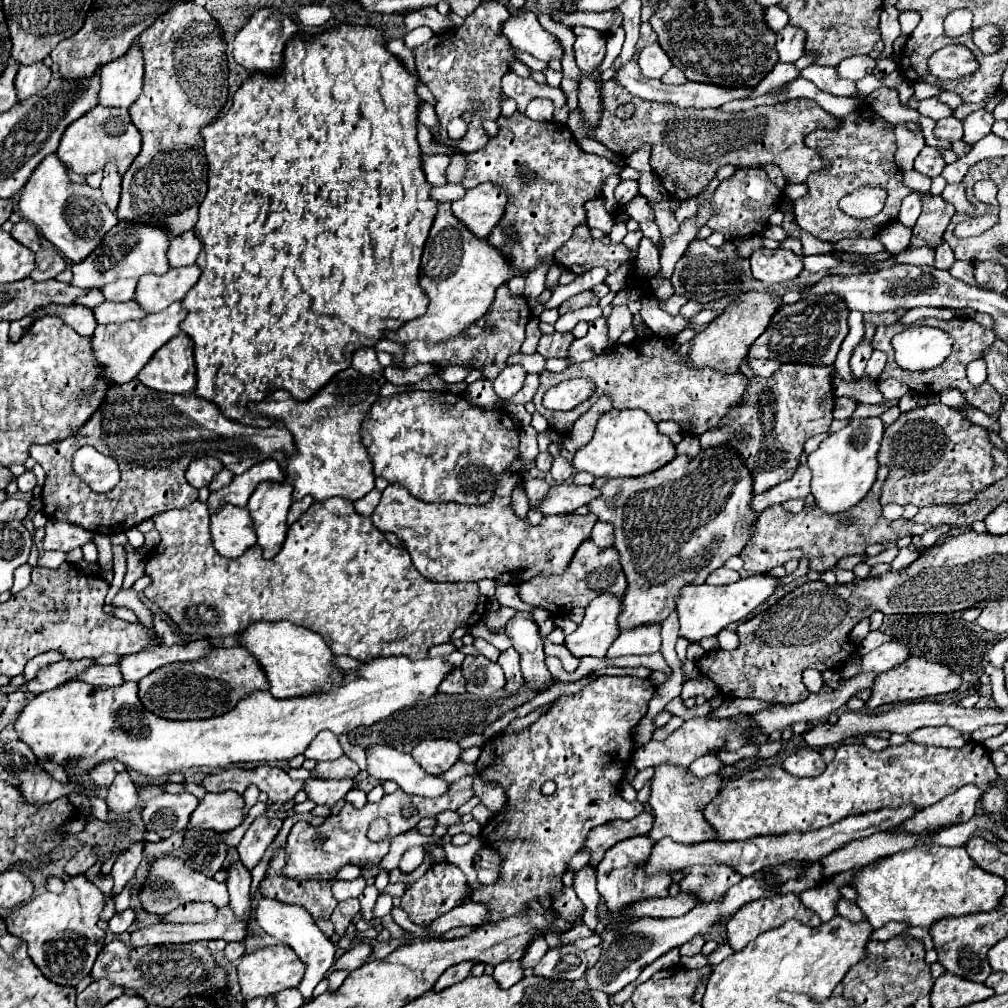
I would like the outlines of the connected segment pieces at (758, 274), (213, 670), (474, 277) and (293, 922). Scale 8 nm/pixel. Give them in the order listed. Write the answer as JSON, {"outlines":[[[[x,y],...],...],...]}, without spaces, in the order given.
{"outlines":[[[[780,248],[780,250],[760,250],[750,258],[752,276],[766,284],[786,282],[796,278],[802,272],[802,258]]],[[[242,646],[214,648],[204,658],[166,664],[138,682],[138,698],[142,706],[168,720],[202,720],[220,716],[254,690],[268,690],[268,680],[256,658]]],[[[440,204],[422,254],[420,286],[426,290],[430,298],[428,312],[416,320],[406,322],[396,332],[386,332],[386,338],[392,342],[448,340],[448,336],[456,336],[456,332],[462,332],[464,326],[482,318],[488,312],[490,304],[494,302],[496,288],[510,282],[514,276],[526,276],[526,274],[512,268],[508,256],[504,256],[498,248],[494,248],[488,242],[488,238],[474,236],[452,214],[450,204]]],[[[260,898],[256,912],[254,912],[254,920],[258,922],[258,926],[274,936],[276,940],[280,940],[282,944],[290,946],[296,956],[306,964],[306,974],[298,986],[298,990],[302,992],[302,996],[306,1000],[312,998],[312,990],[316,988],[316,984],[326,976],[326,972],[330,970],[332,962],[334,962],[334,944],[320,932],[320,928],[314,924],[314,918],[308,914],[308,910],[296,906],[296,904],[286,904],[286,902],[278,902],[272,898]]]]}

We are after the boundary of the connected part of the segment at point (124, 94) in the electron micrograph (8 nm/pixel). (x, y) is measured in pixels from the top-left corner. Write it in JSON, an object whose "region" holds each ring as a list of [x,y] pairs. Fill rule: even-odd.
{"region":[[[136,40],[124,56],[112,60],[112,64],[102,66],[100,104],[128,108],[132,102],[136,102],[136,98],[142,92],[142,76],[144,76],[142,64],[144,64],[142,52]]]}

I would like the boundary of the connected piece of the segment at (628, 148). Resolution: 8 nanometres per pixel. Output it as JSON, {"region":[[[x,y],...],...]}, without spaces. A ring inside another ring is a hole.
{"region":[[[616,80],[602,86],[602,118],[596,128],[584,124],[580,110],[570,112],[566,126],[578,138],[594,138],[608,146],[618,156],[630,156],[640,144],[650,144],[650,166],[660,178],[666,192],[678,200],[688,200],[704,190],[714,178],[716,170],[726,164],[750,168],[760,164],[776,164],[786,182],[804,182],[812,172],[812,154],[804,146],[804,136],[816,128],[836,128],[838,120],[820,108],[814,100],[796,98],[776,106],[756,106],[740,112],[722,112],[720,108],[676,108],[674,104],[660,104],[632,96]],[[624,102],[636,106],[636,114],[628,120],[616,118],[616,108]]]}

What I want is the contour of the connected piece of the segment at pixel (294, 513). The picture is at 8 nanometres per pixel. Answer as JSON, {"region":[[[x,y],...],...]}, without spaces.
{"region":[[[306,496],[306,498],[302,498],[302,500],[298,500],[298,502],[292,502],[292,506],[290,506],[290,512],[288,512],[288,524],[294,524],[304,512],[306,512],[306,508],[312,504],[314,500],[310,498],[310,496]]]}

